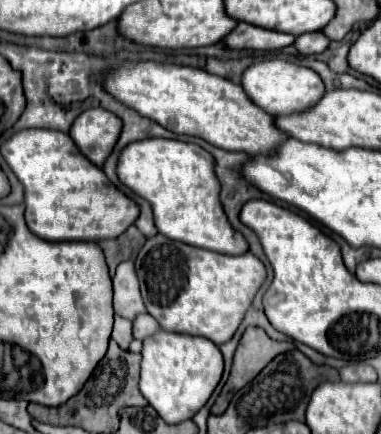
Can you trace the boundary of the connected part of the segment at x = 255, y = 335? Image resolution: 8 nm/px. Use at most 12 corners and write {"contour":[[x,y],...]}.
{"contour":[[249,326],[237,346],[227,390],[241,390],[295,344]]}

